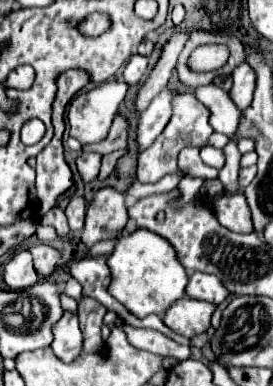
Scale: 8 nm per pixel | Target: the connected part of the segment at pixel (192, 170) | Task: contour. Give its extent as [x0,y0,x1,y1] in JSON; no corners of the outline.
[180,148,218,180]

